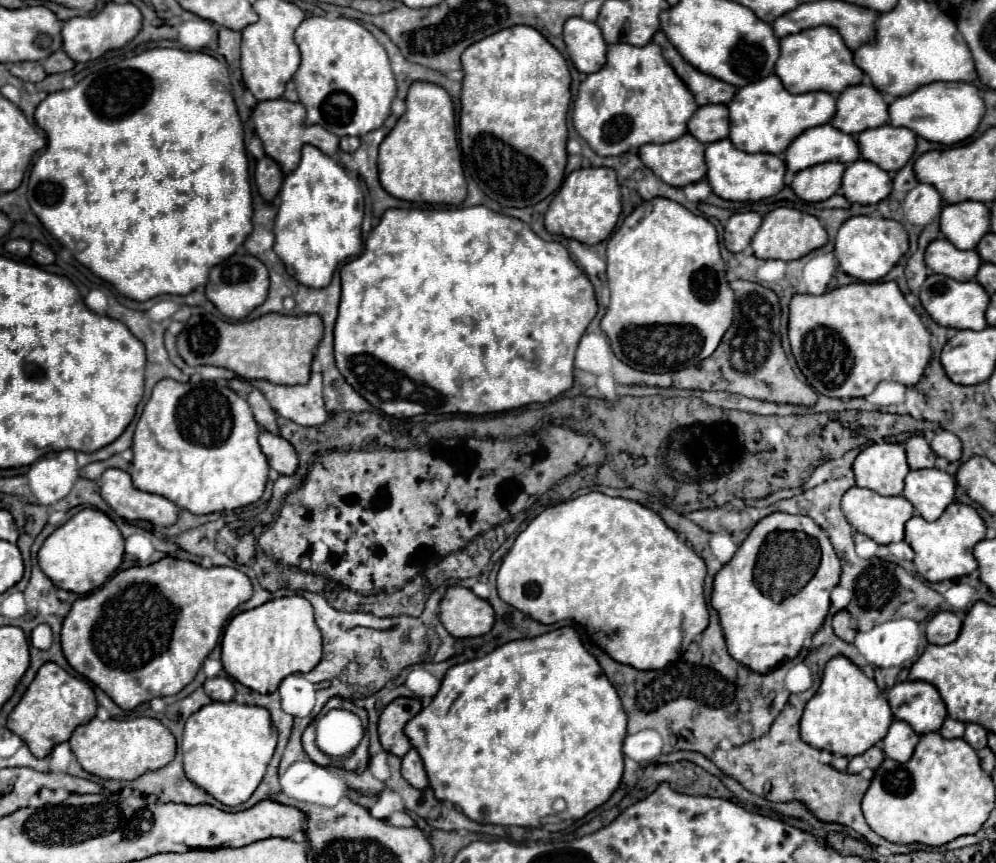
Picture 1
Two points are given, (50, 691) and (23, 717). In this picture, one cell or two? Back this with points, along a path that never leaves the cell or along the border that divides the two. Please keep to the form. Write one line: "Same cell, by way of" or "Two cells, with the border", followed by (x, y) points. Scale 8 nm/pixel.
Same cell, by way of (40, 705)

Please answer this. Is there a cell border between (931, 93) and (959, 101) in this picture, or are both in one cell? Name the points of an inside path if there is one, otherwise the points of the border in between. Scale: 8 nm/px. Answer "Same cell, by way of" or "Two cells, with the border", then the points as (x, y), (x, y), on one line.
Same cell, by way of (950, 91)

